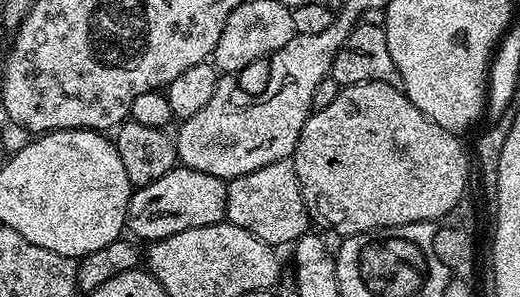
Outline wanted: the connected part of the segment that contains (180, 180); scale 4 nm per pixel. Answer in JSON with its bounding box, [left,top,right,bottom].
[126,167,227,243]

